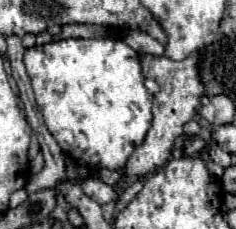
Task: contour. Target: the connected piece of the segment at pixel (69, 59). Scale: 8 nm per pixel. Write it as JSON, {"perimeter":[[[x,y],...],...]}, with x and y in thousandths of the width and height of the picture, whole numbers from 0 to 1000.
{"perimeter":[[[288,166],[110,218],[102,279],[186,541],[203,576],[237,603],[271,672],[288,672],[322,716],[364,725],[381,742],[517,742],[568,646],[602,629],[644,524],[644,419],[610,384],[585,227],[568,227],[517,175]]]}

